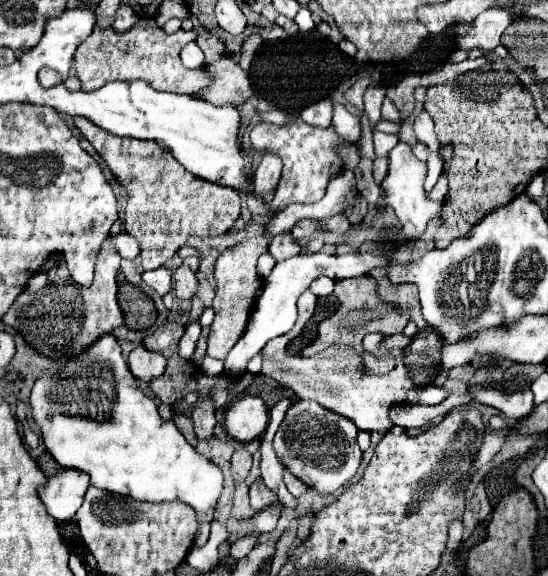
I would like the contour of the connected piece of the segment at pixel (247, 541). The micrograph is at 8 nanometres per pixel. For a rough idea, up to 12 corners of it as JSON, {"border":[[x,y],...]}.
{"border":[[247,533],[230,548],[230,556],[239,560],[255,546],[258,535]]}

